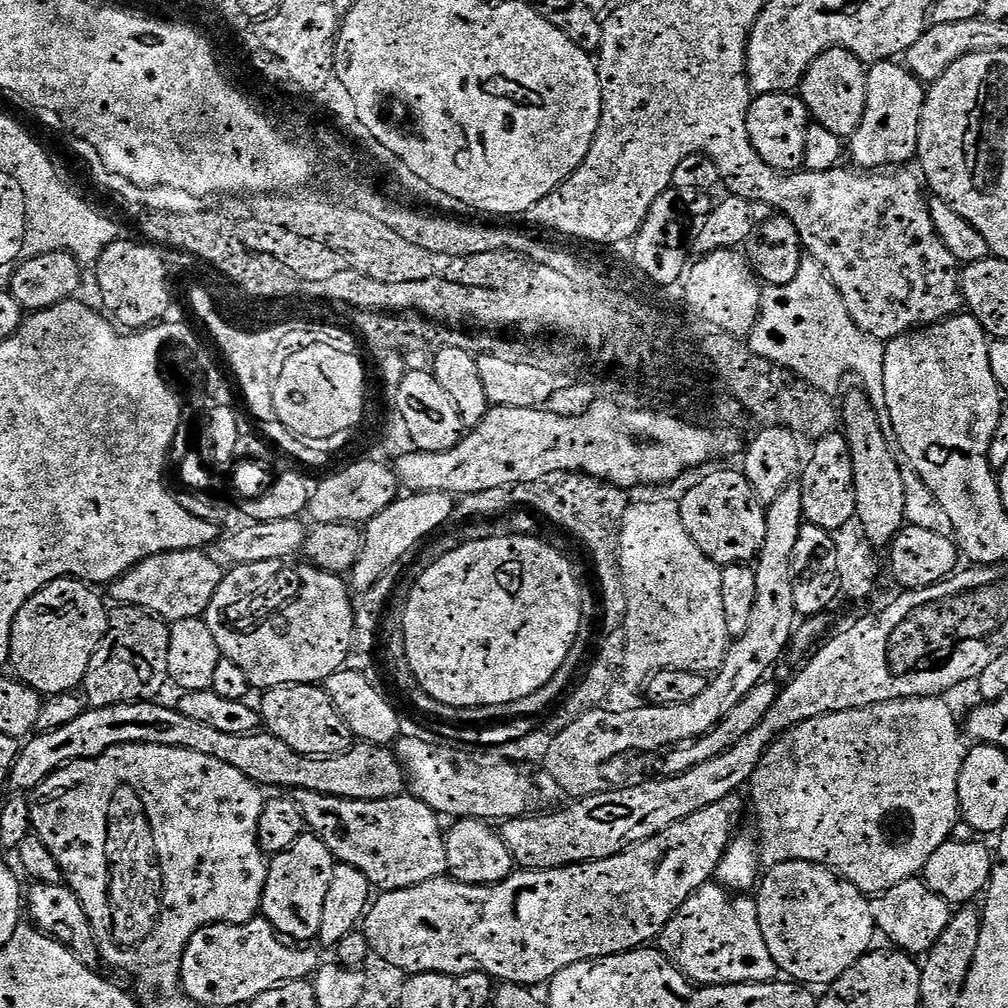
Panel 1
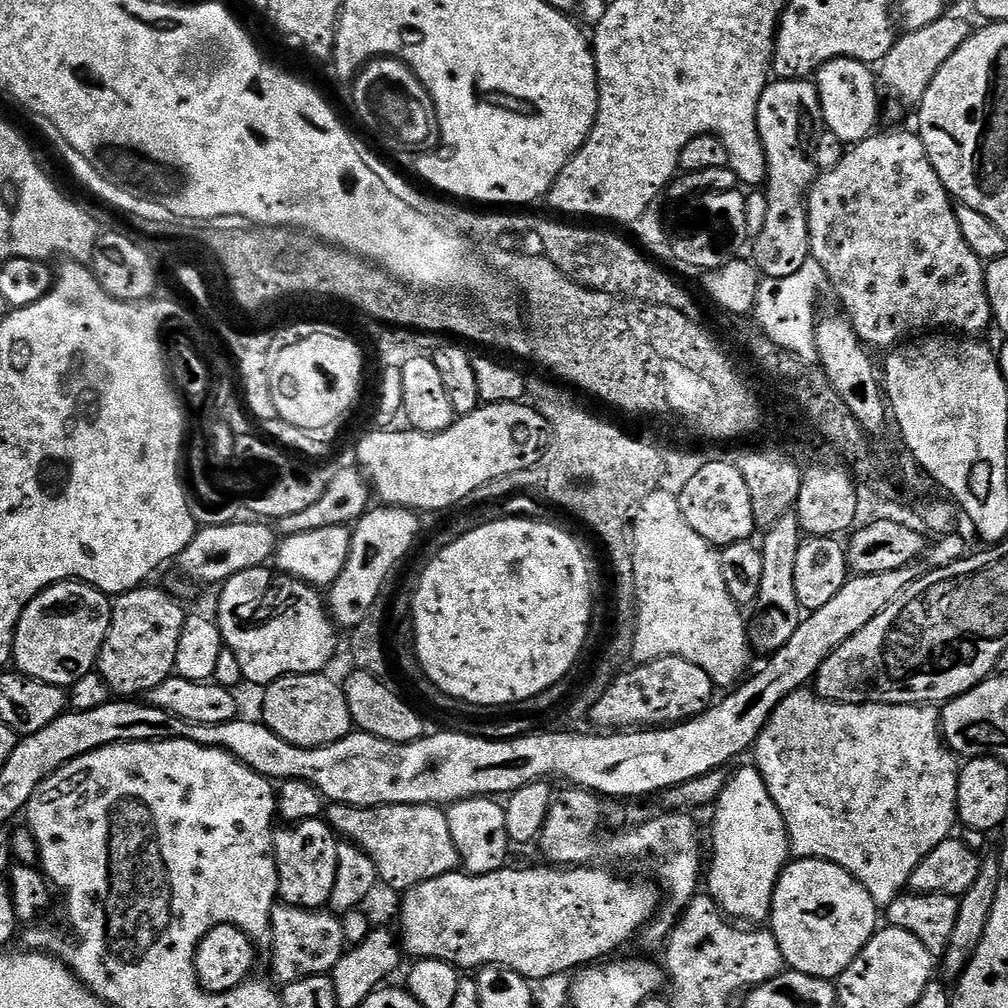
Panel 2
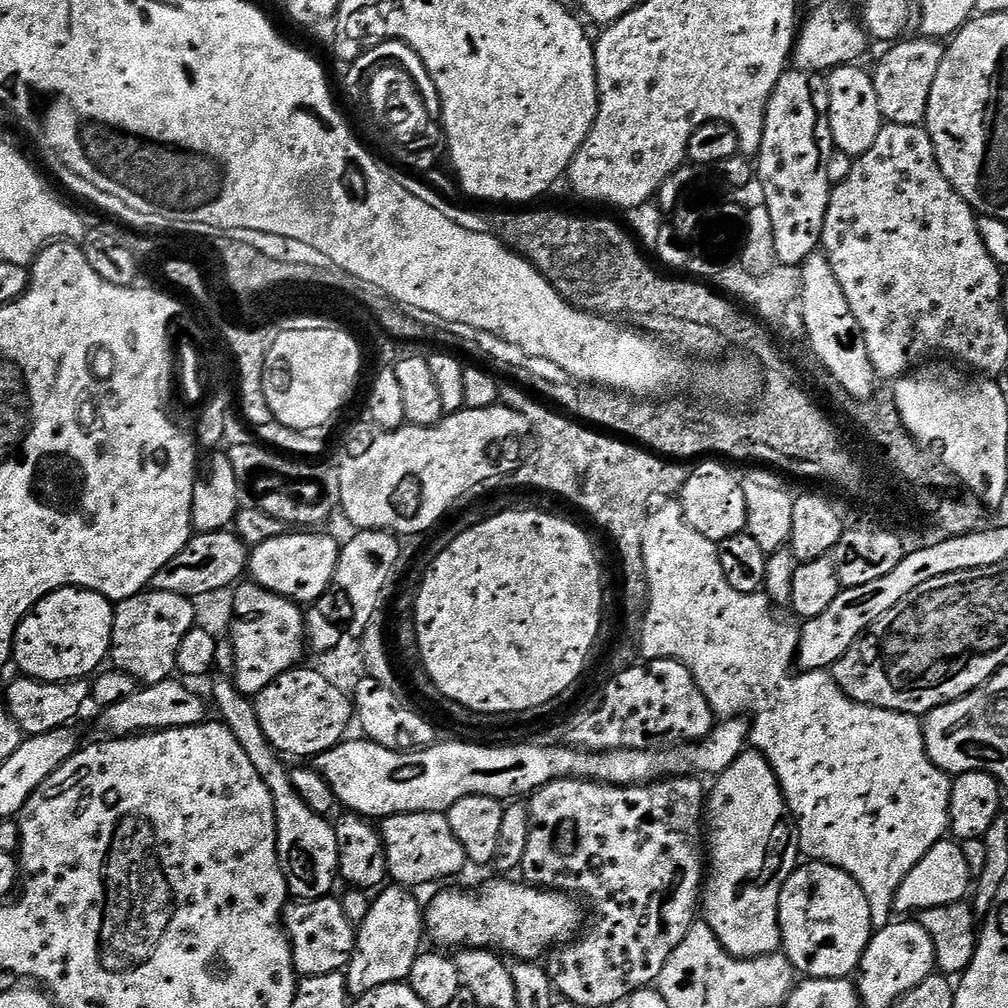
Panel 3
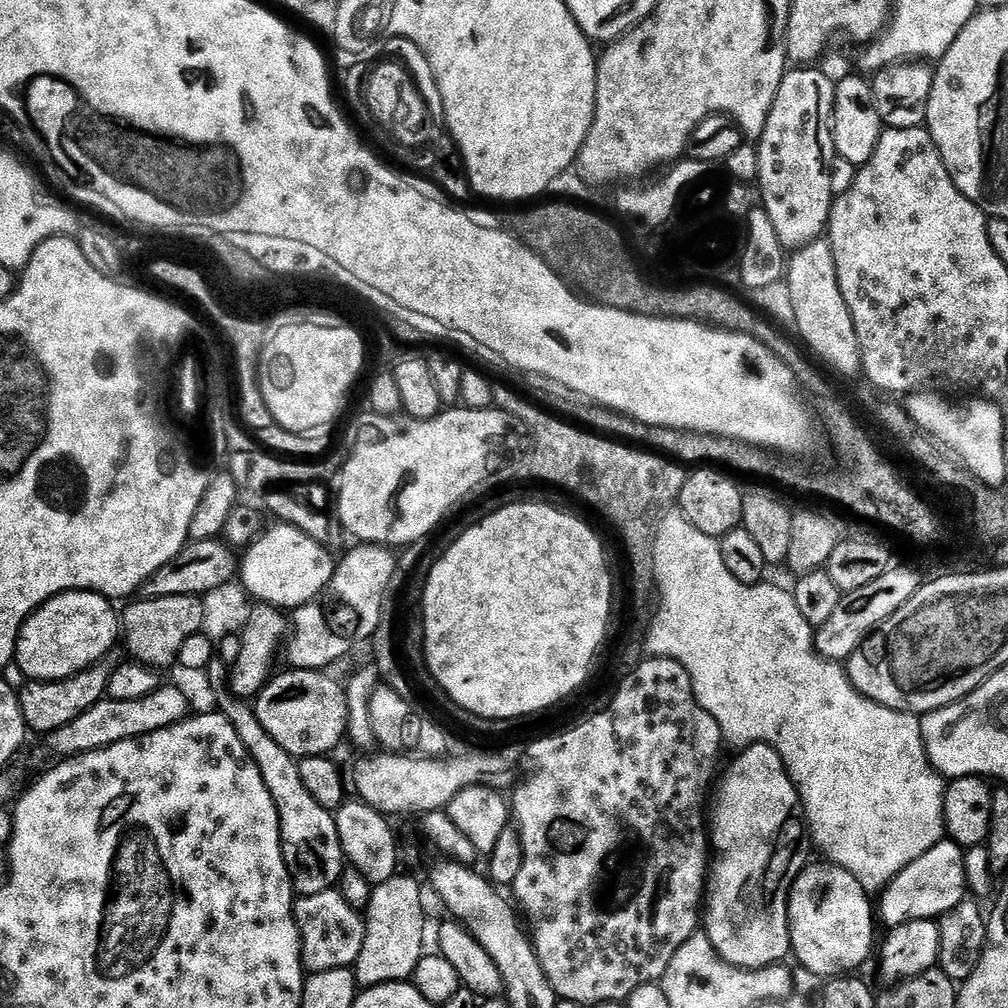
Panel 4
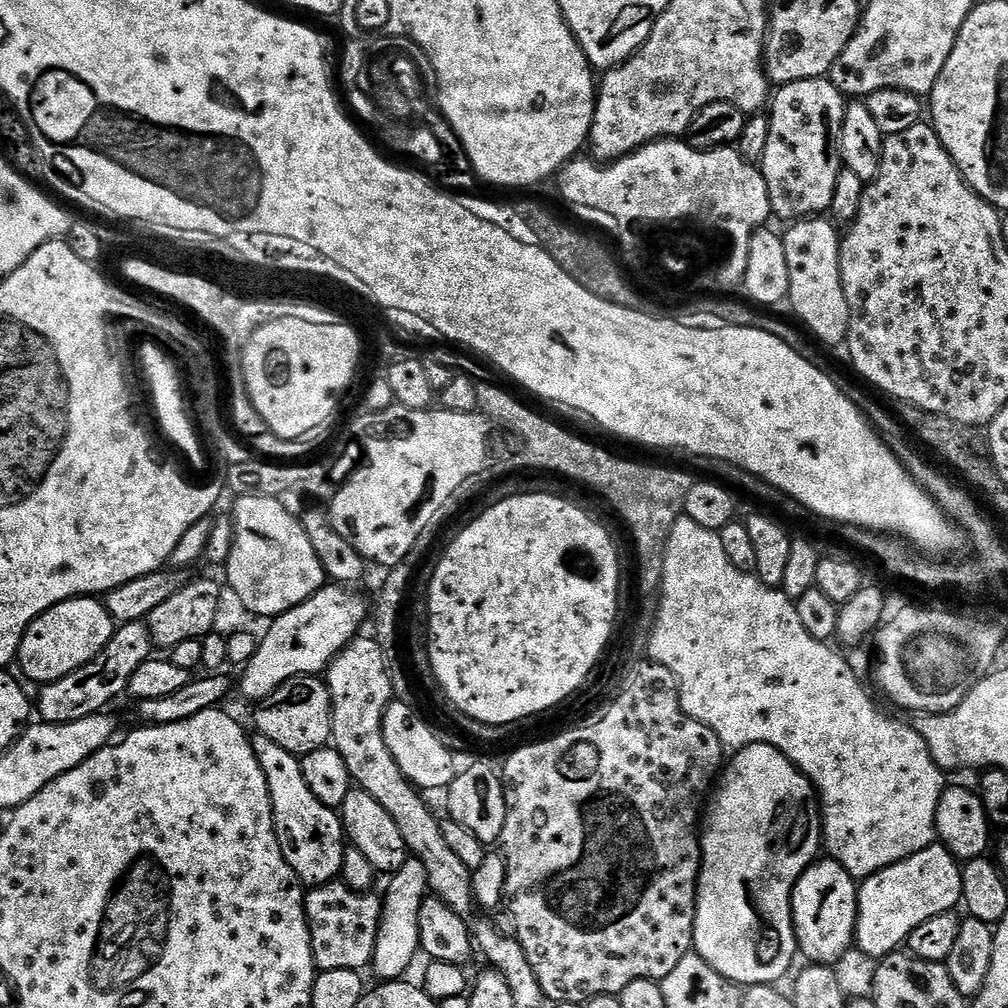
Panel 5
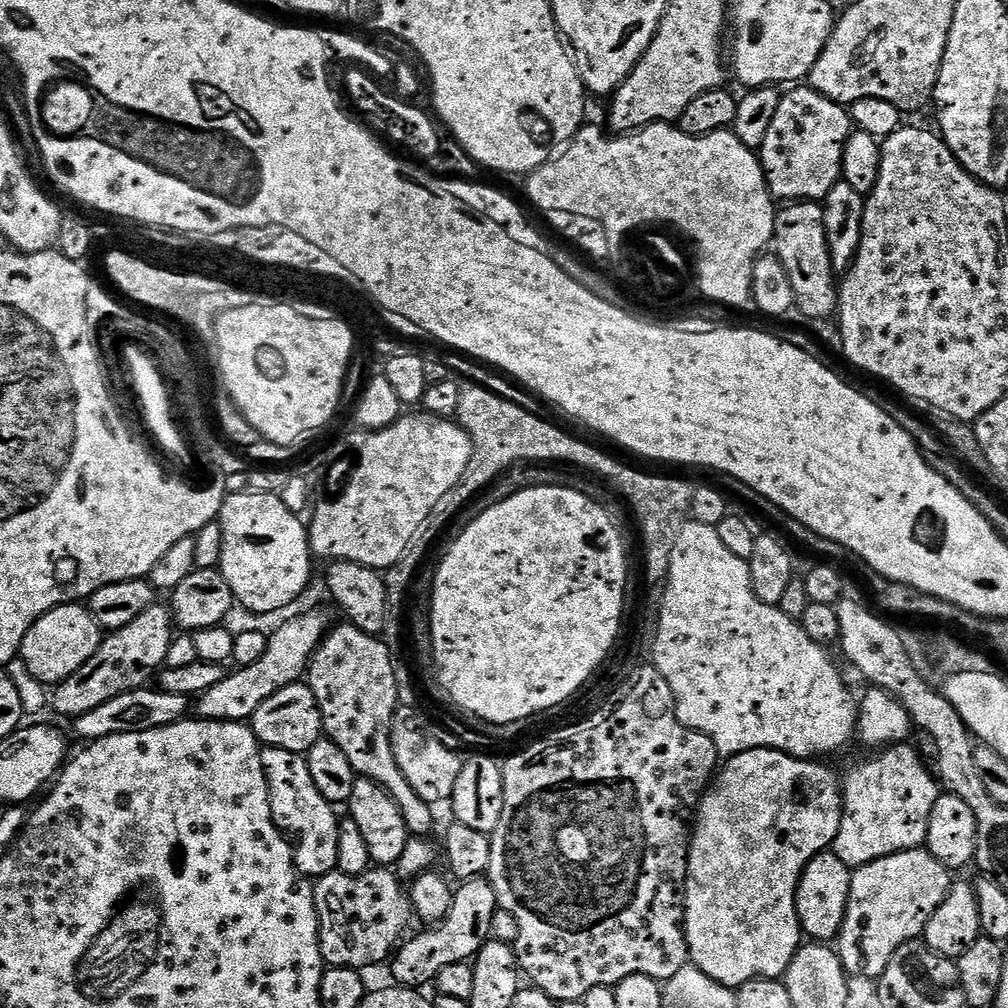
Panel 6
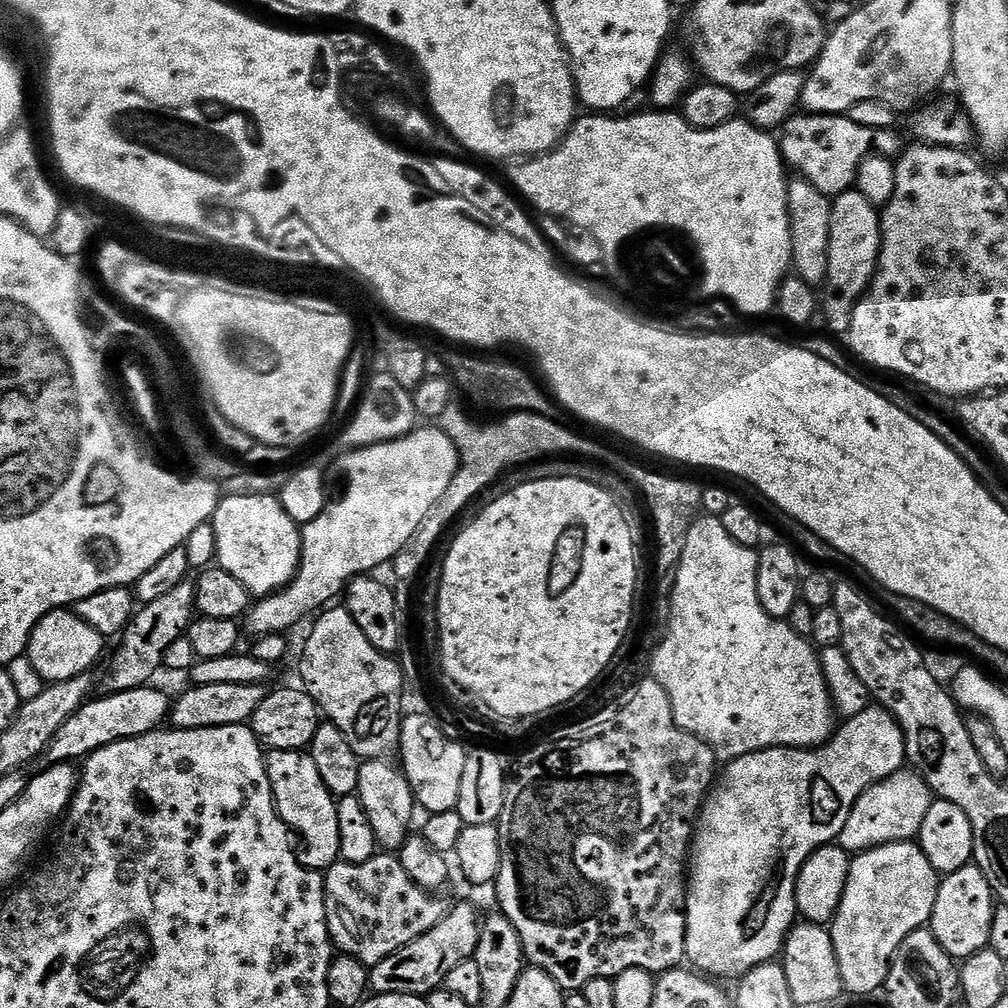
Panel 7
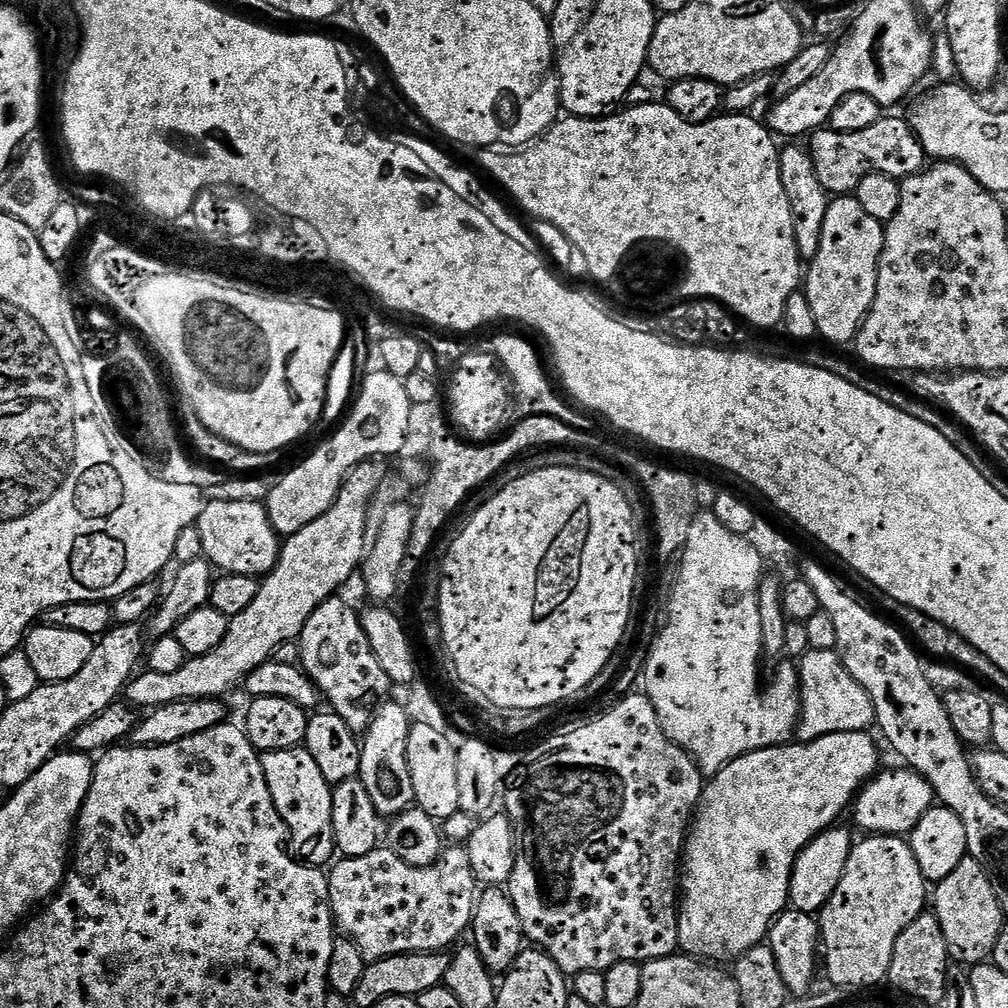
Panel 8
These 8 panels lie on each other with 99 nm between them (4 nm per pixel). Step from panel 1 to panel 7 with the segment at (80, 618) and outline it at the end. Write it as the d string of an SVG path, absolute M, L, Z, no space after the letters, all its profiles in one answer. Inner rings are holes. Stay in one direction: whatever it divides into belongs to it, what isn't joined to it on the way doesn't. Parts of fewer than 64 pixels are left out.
M72 610L48 612L37 624L28 639L26 655L45 682L67 682L75 676L91 673L96 659L104 652L106 638L92 626L86 626Z

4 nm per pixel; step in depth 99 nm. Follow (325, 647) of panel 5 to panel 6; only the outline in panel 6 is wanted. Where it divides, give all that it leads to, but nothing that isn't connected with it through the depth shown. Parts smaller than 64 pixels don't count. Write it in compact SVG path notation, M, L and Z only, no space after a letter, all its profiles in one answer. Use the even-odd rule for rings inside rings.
M304 612L293 620L288 620L275 633L269 635L266 654L254 662L254 666L237 667L236 672L229 671L218 682L218 686L210 686L198 697L194 704L194 712L202 720L235 720L251 721L254 710L266 702L278 690L297 683L307 673L312 656L329 631L328 620L320 612Z

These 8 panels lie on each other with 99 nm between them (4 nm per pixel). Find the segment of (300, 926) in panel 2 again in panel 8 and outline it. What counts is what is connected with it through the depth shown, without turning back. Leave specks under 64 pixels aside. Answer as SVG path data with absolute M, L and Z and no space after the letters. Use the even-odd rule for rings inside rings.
M387 846L375 848L370 854L337 859L331 868L332 872L327 873L327 878L332 919L335 927L339 931L341 928L344 931L341 933L356 943L365 961L405 956L411 952L444 952L472 927L472 915L476 913L478 899L478 881L467 847L445 847L439 860L425 868L402 862L402 858L398 858L398 854L394 854Z

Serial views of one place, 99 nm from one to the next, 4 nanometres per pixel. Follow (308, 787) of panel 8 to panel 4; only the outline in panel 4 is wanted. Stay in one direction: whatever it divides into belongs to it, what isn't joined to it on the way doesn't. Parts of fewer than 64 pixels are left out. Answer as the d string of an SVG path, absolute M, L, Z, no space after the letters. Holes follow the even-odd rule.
M225 694L220 700L222 715L238 730L238 738L242 738L242 746L248 751L249 760L253 760L262 774L262 782L266 782L266 790L270 790L270 798L274 798L274 806L280 819L280 841L284 851L284 861L288 873L292 875L292 887L300 896L322 894L322 890L336 888L340 875L345 870L344 851L338 838L338 826L335 815L327 812L306 790L302 782L302 774L297 757L292 756L266 730L262 722L254 719L254 712L247 703L241 702L231 694Z

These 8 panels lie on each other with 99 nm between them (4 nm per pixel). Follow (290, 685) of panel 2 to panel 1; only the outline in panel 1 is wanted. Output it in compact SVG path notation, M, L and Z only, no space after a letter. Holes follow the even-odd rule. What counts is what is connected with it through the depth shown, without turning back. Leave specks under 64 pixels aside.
M287 684L269 688L258 704L262 724L299 756L336 756L351 748L354 737L342 722L334 702L320 684Z

